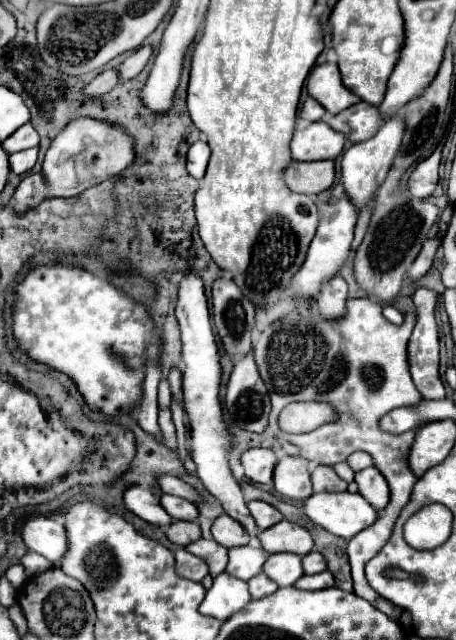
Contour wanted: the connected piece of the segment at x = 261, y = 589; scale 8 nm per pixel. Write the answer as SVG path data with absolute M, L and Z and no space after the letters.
M264 573L252 577L252 579L248 581L248 587L250 587L252 599L260 599L260 597L272 595L272 593L278 589L278 585L276 585L272 579L268 579Z

